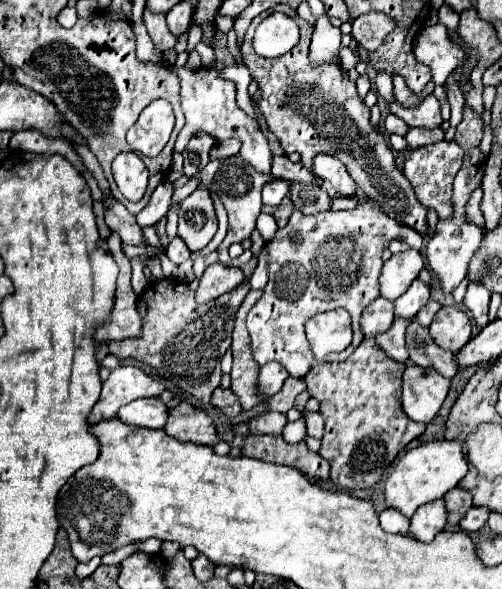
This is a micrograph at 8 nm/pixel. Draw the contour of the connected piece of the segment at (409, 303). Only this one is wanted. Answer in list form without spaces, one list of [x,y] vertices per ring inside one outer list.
[[[416,278],[410,288],[394,302],[394,314],[398,318],[414,318],[418,310],[430,300],[430,286]]]

